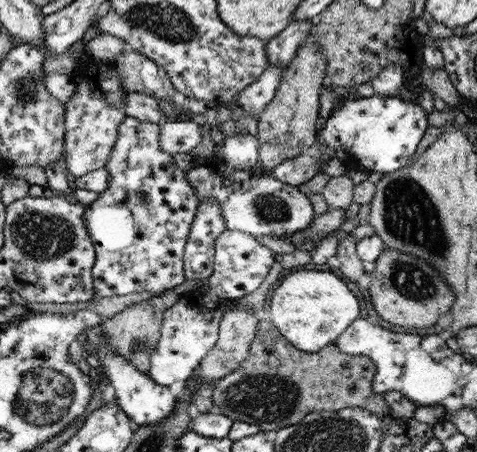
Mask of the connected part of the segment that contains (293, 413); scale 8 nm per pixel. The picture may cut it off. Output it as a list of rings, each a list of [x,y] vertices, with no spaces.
[[[259,322],[257,333],[251,343],[248,358],[240,368],[213,384],[212,402],[219,407],[221,414],[229,419],[247,424],[255,424],[261,432],[279,431],[295,424],[307,414],[321,411],[339,411],[348,407],[360,407],[383,419],[389,415],[389,406],[384,394],[374,392],[373,380],[376,365],[371,358],[363,355],[345,354],[337,348],[337,343],[308,353],[295,348],[271,322]]]

